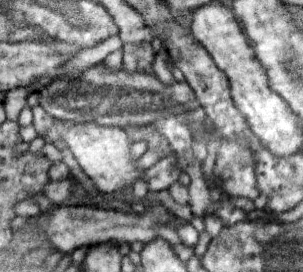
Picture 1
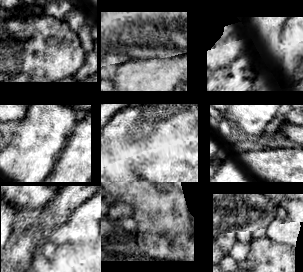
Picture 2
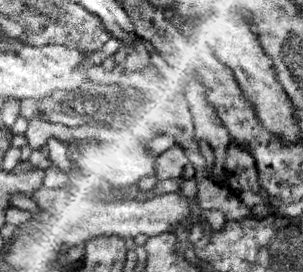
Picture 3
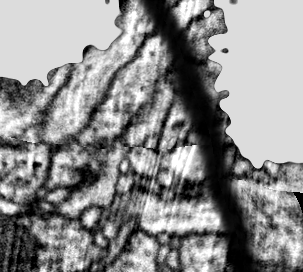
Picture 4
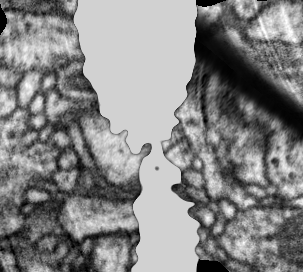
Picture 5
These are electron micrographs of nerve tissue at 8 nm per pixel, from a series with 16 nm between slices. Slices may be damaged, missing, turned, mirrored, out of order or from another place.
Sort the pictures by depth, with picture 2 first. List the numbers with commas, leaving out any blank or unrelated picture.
2, 1, 5, 4, 3

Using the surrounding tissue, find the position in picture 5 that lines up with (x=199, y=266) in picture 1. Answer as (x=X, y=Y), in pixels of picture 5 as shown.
(x=217, y=246)

